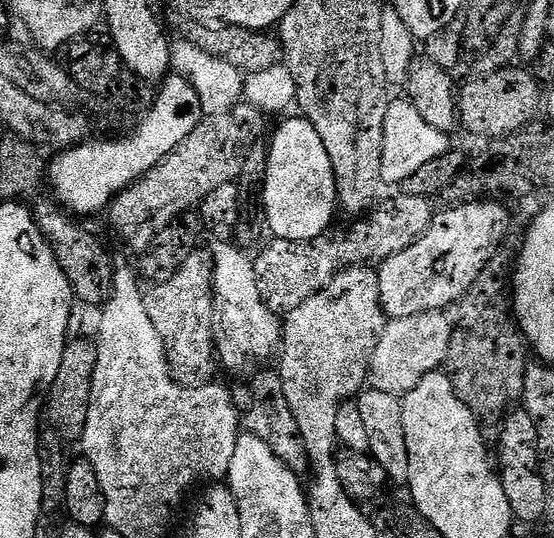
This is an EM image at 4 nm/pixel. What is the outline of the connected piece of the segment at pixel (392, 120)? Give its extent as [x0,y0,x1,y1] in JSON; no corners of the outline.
[382,96,451,187]

